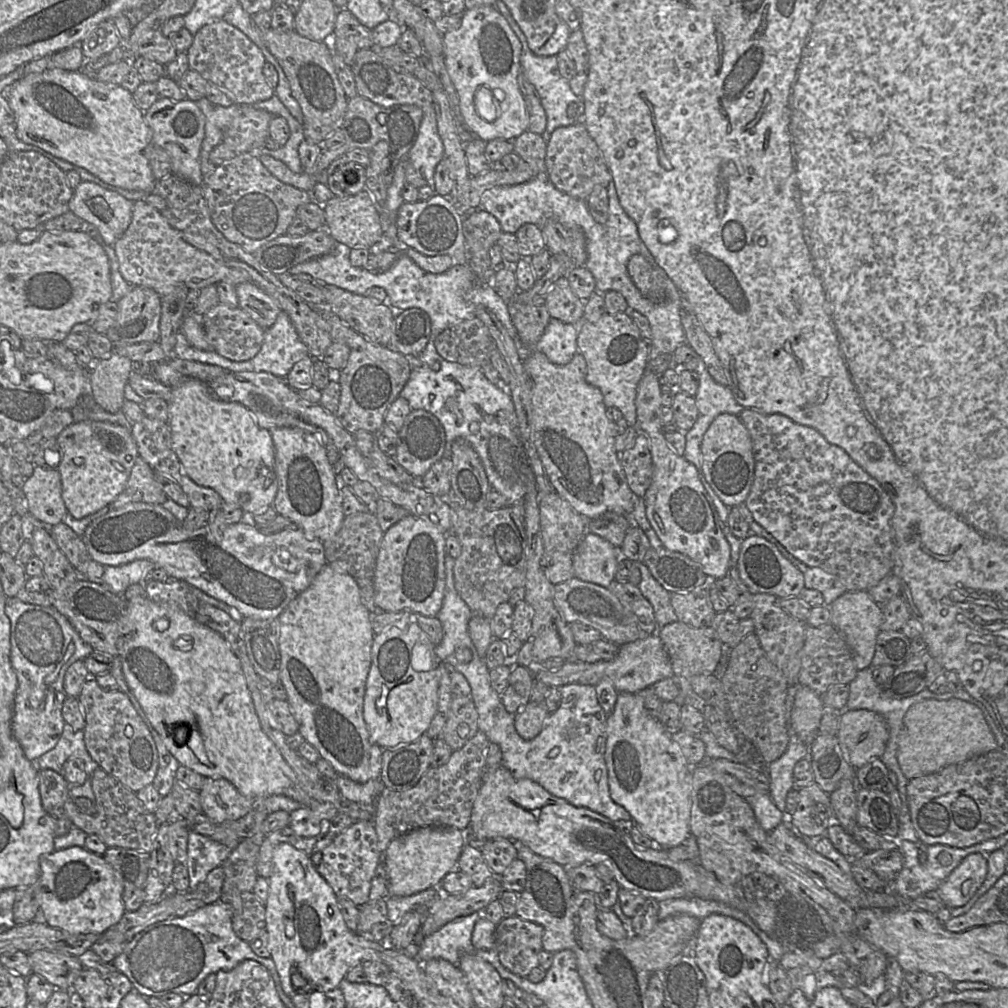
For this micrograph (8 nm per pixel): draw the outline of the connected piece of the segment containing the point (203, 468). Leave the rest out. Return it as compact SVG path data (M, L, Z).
M192 377L173 387L172 398L166 402L172 448L196 484L214 489L224 502L238 505L246 516L273 505L278 478L271 431L259 426L244 405L218 399L205 382Z

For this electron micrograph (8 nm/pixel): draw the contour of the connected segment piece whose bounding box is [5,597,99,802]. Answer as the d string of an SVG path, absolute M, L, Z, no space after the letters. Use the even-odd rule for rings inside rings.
M20 597L7 598L5 614L10 619L10 661L18 681L11 724L13 735L25 757L39 770L51 769L62 774L63 765L69 758L81 759L88 779L82 785L70 786L69 795L73 799L86 797L94 802L90 775L99 765L86 749L84 731L75 731L62 716L63 702L67 697L64 691L65 673L71 664L84 660L94 650L52 605L34 605L22 601Z

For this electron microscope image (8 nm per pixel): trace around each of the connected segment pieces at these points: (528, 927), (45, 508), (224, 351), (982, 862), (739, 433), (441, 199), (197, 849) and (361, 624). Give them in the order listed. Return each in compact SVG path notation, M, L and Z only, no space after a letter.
M518 916L504 918L496 927L495 948L501 964L513 974L528 977L539 966L544 928Z
M35 466L21 487L29 513L43 524L56 525L68 512L62 498L58 469Z
M218 303L202 316L202 320L207 341L224 358L247 361L259 352L264 329L239 306Z
M987 855L966 856L940 885L937 892L947 908L962 907L973 897L986 878Z
M718 415L705 432L701 444L703 476L720 500L728 507L746 501L754 480L755 459L750 433L738 415Z
M435 193L426 201L404 202L398 210L397 228L398 240L404 247L429 256L449 255L455 260L455 265L468 263L463 216L449 197Z
M189 830L186 861L189 879L188 890L195 890L212 869L221 866L231 850L224 844Z
M327 563L315 576L309 587L301 592L281 613L278 617L278 626L279 649L281 655L280 682L287 692L287 701L291 706L292 713L299 726L298 732L305 741L318 751L320 758L324 758L332 765L337 774L341 774L358 783L365 783L371 779L380 778L383 749L370 742L369 732L363 718L364 694L366 680L372 662L371 647L375 634L371 625L371 613L362 603L360 589L355 579L349 574L337 572Z

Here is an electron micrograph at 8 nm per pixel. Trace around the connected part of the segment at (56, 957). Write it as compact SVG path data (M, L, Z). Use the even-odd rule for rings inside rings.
M37 950L28 955L33 973L44 977L58 990L71 990L73 982L83 970L78 957L68 953Z

